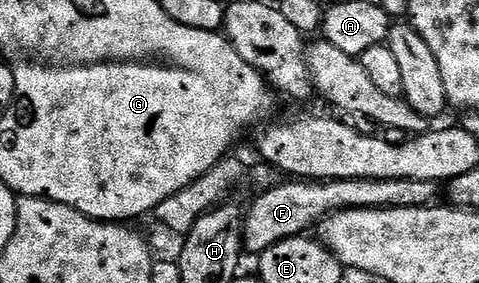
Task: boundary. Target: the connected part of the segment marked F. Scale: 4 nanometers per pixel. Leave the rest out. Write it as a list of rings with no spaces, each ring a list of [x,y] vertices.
[[[288,180],[274,188],[257,193],[252,211],[242,222],[242,246],[252,256],[259,256],[274,244],[287,238],[301,237],[311,228],[319,227],[329,214],[340,210],[393,210],[414,208],[435,203],[437,183],[426,180]]]

